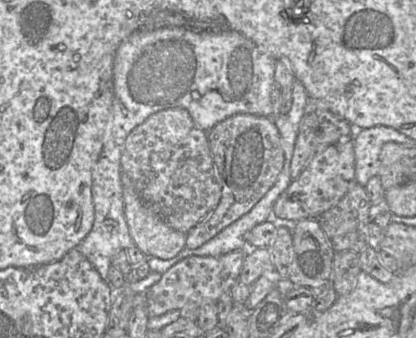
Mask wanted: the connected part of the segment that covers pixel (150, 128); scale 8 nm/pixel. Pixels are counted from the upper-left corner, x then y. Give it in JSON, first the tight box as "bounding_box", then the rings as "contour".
{"bounding_box":[120,108,221,234],"contour":[[[182,108],[156,112],[130,132],[123,148],[120,172],[122,187],[134,188],[141,201],[168,226],[185,234],[205,220],[221,198],[208,132],[199,128]]]}

